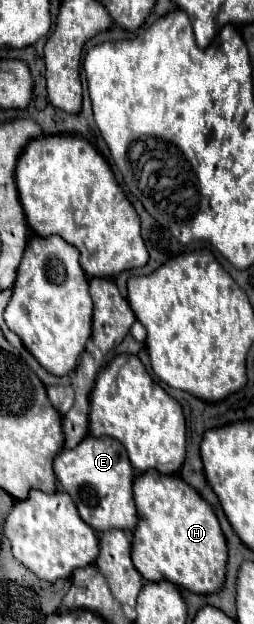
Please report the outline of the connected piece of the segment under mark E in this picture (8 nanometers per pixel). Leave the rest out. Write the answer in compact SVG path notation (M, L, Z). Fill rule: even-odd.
M86 436L80 442L80 446L72 450L62 450L54 458L54 472L62 488L70 494L72 502L76 504L80 518L88 526L92 526L98 532L108 528L134 530L138 522L134 494L132 494L134 472L124 446L120 446L116 438Z

